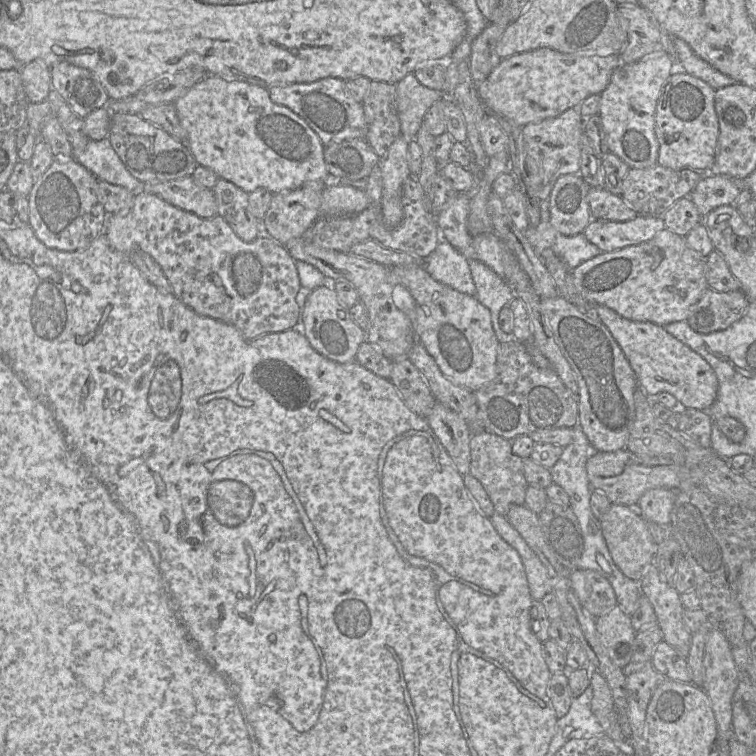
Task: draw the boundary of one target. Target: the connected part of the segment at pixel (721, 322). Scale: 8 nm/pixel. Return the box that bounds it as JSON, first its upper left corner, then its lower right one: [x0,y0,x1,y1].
[686,288,749,333]

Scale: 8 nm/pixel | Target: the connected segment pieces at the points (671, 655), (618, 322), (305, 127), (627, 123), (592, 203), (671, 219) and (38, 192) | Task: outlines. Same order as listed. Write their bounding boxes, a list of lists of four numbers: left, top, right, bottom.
[[652,641,692,683],[593,305,719,411],[173,75,329,194],[598,51,675,168],[587,187,638,221],[662,196,703,237],[28,158,108,252]]

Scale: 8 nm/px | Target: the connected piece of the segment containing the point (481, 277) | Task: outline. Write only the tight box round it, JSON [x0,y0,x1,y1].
[469,260,516,342]

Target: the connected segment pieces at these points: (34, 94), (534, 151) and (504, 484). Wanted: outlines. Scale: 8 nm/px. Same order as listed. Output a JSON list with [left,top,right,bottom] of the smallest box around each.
[[20,60,52,104],[521,108,584,200],[470,431,528,516]]

